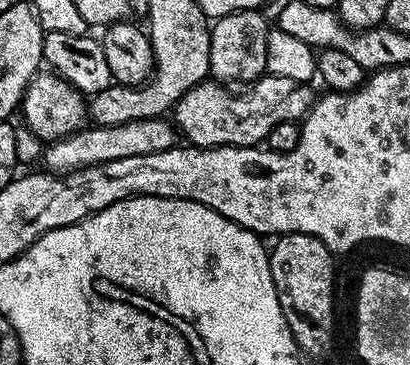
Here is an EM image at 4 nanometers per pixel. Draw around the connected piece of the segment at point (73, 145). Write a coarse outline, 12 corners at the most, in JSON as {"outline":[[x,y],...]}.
{"outline":[[167,118],[88,125],[49,142],[49,172],[177,146]]}

